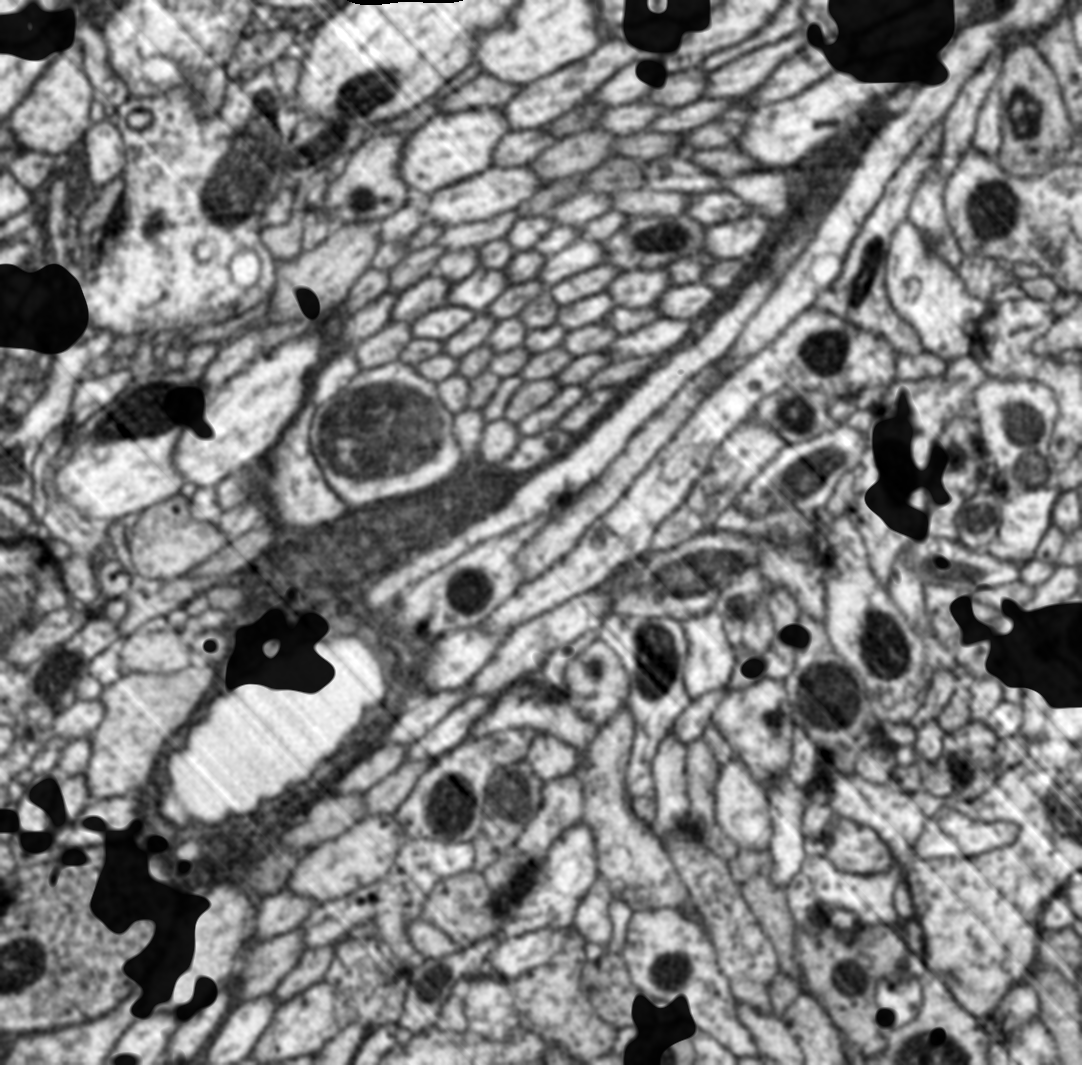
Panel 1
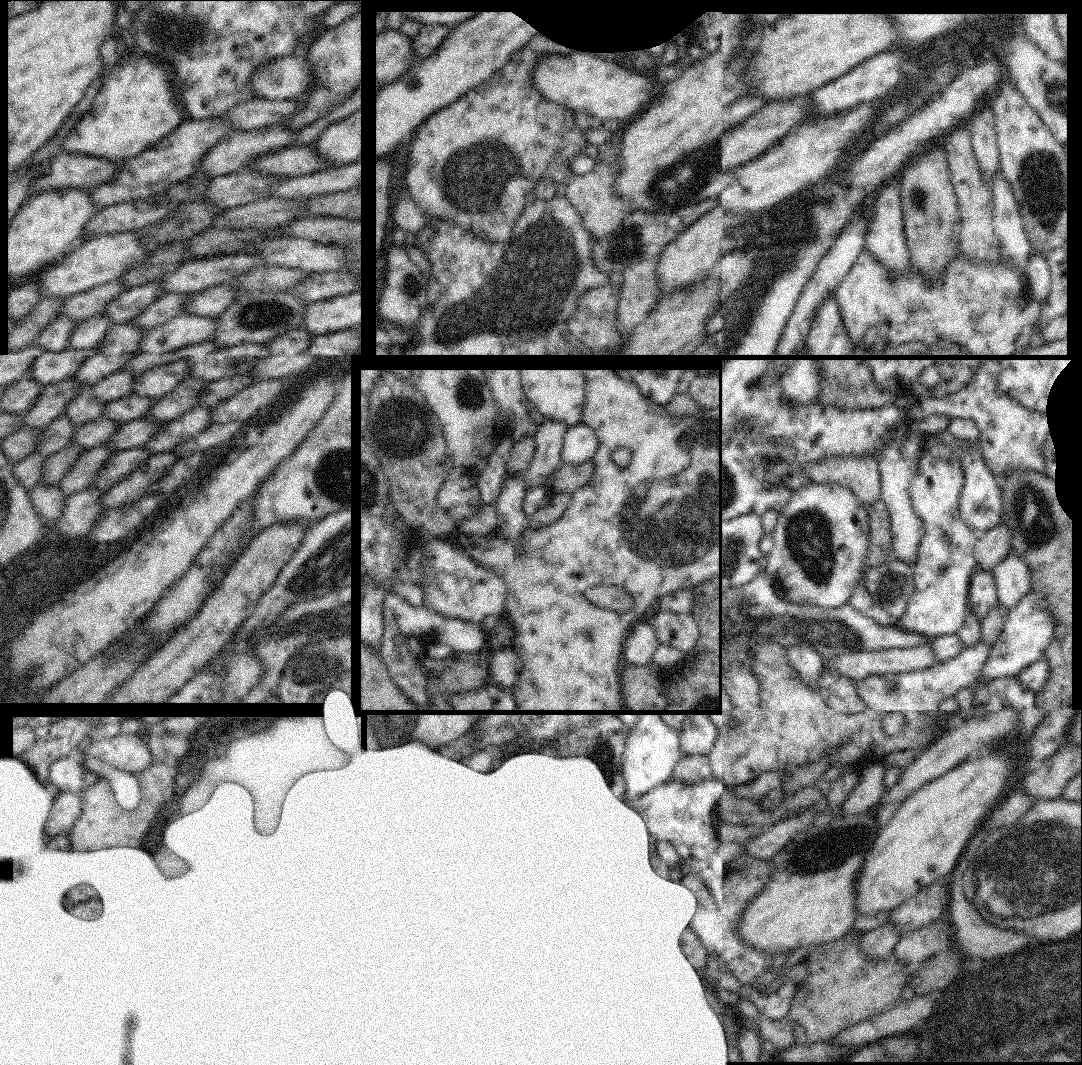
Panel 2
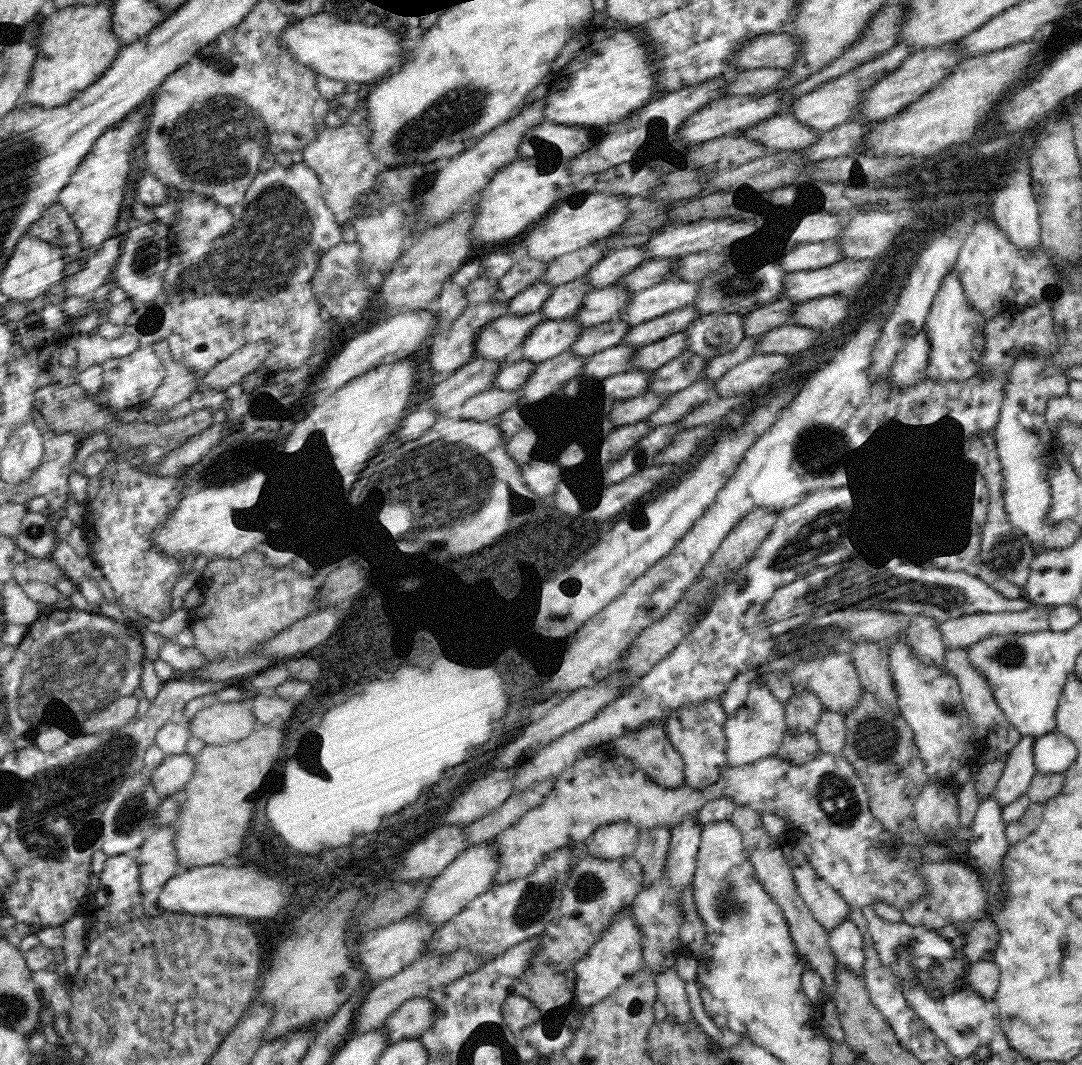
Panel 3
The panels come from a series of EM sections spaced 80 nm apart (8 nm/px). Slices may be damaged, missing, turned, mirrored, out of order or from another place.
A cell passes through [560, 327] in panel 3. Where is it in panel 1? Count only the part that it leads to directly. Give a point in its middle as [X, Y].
[478, 291]

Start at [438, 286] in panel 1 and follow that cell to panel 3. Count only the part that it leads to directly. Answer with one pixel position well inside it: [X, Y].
[498, 338]

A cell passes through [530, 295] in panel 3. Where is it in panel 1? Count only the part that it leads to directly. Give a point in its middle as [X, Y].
[452, 267]

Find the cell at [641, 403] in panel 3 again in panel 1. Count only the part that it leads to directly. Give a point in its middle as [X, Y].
[545, 364]

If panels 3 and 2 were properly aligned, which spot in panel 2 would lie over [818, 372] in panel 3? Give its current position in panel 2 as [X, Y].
[339, 395]

